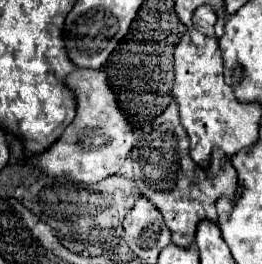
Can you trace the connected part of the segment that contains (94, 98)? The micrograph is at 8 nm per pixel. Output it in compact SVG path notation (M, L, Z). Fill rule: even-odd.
M74 69L66 77L66 87L74 93L76 99L76 119L66 127L62 137L42 155L32 155L30 165L38 167L42 173L52 177L66 177L80 183L98 183L114 173L118 173L134 145L132 125L118 107L118 101L106 81L104 71L92 69ZM84 133L92 139L84 141Z

